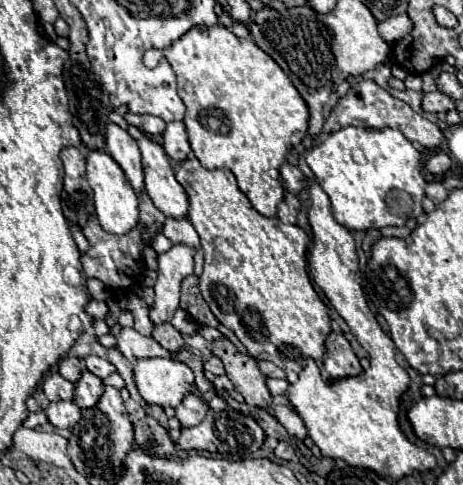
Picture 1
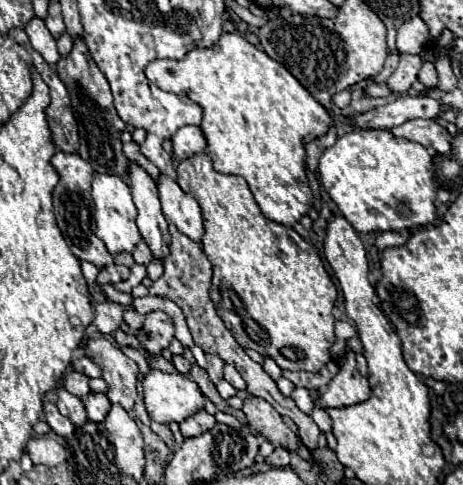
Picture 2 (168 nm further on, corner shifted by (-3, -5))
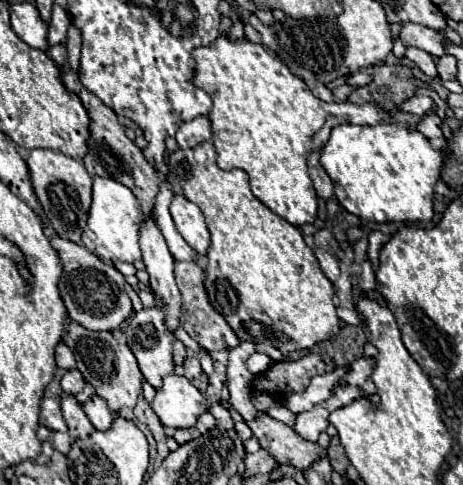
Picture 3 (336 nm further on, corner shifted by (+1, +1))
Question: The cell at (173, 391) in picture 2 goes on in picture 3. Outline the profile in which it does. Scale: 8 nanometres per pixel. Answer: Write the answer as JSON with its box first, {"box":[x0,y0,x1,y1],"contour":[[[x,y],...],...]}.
{"box":[151,375,209,429],"contour":[[[179,375],[163,379],[163,387],[157,391],[151,407],[161,423],[173,429],[193,427],[197,417],[209,409],[205,395],[189,379]]]}

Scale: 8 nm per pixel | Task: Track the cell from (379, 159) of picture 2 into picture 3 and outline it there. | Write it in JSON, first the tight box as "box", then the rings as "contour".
{"box":[321,123,443,223],"contour":[[[397,123],[337,125],[323,147],[321,165],[335,183],[337,201],[361,219],[417,223],[433,217],[433,187],[439,179],[443,157],[415,129]]]}

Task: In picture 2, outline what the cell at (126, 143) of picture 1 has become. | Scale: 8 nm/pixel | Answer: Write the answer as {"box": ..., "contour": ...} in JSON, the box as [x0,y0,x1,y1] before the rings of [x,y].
{"box":[127,161,171,259],"contour":[[[129,161],[127,183],[131,187],[133,201],[135,201],[137,211],[139,211],[137,213],[137,227],[141,231],[141,237],[151,247],[153,257],[163,259],[169,251],[171,235],[167,229],[167,221],[161,213],[155,181],[151,179],[151,175],[143,167]]]}

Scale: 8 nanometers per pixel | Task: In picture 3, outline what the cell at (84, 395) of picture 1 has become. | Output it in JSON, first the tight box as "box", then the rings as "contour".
{"box":[83,397,113,431],"contour":[[[93,397],[87,403],[83,403],[83,411],[87,413],[93,427],[99,431],[107,431],[113,423],[113,413],[107,409],[107,403],[101,397]]]}

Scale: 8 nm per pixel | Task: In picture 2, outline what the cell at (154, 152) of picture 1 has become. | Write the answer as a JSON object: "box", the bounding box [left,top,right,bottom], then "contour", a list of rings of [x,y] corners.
{"box":[157,173,203,241],"contour":[[[161,173],[157,179],[159,199],[163,215],[169,223],[173,223],[183,235],[189,239],[201,241],[203,235],[203,219],[201,219],[201,207],[195,201],[191,193],[185,193],[175,179],[171,179],[167,173]]]}

